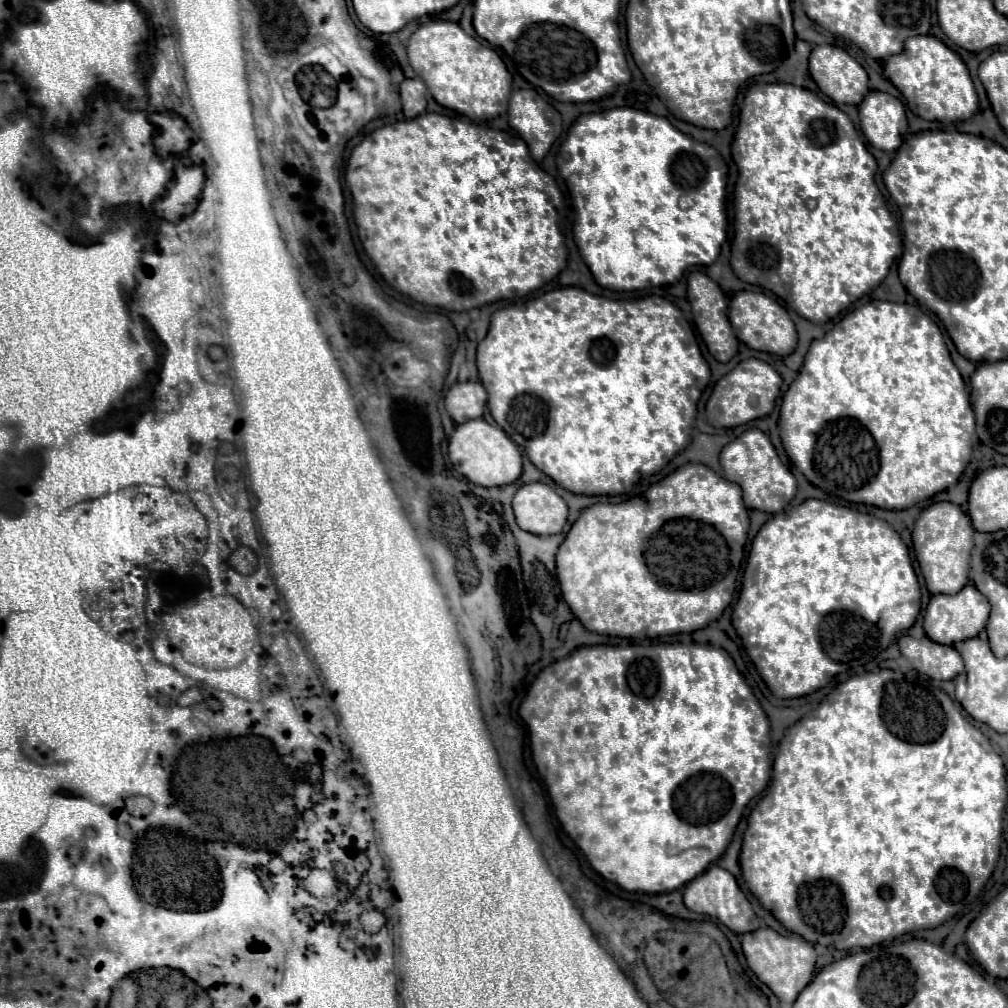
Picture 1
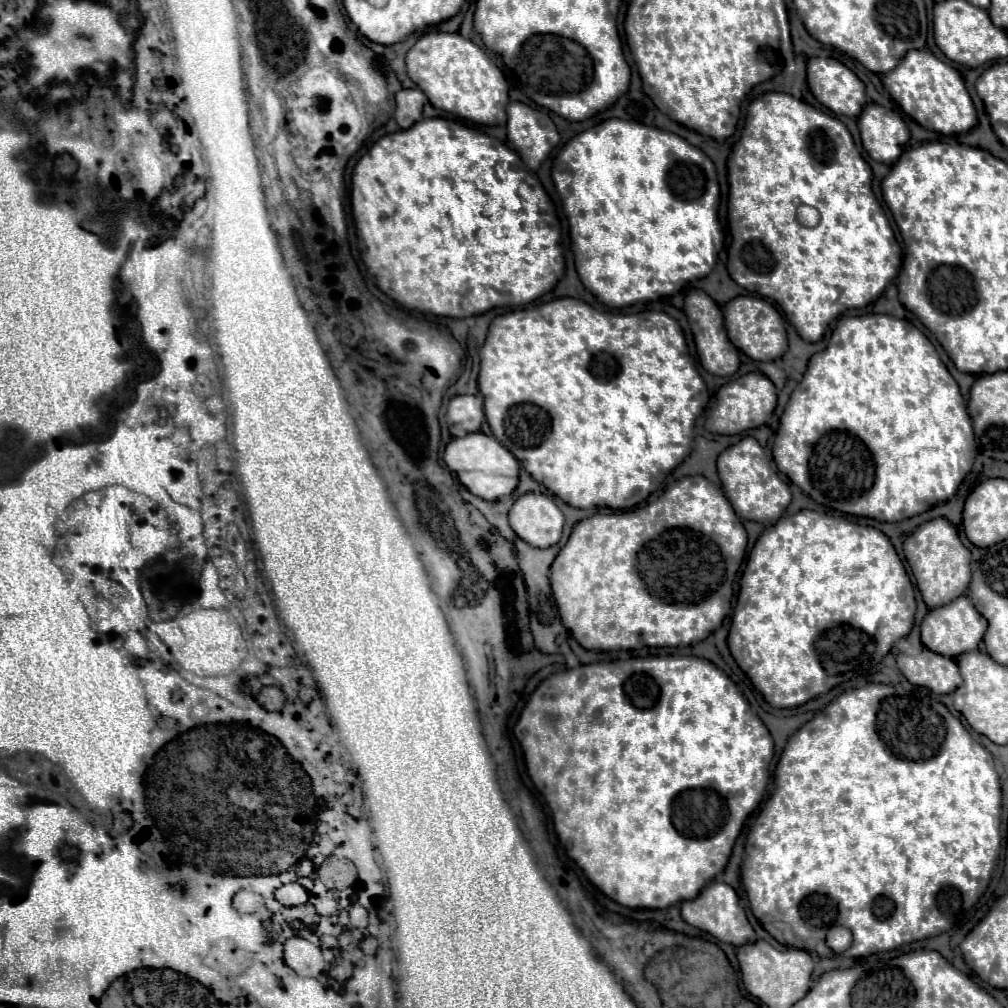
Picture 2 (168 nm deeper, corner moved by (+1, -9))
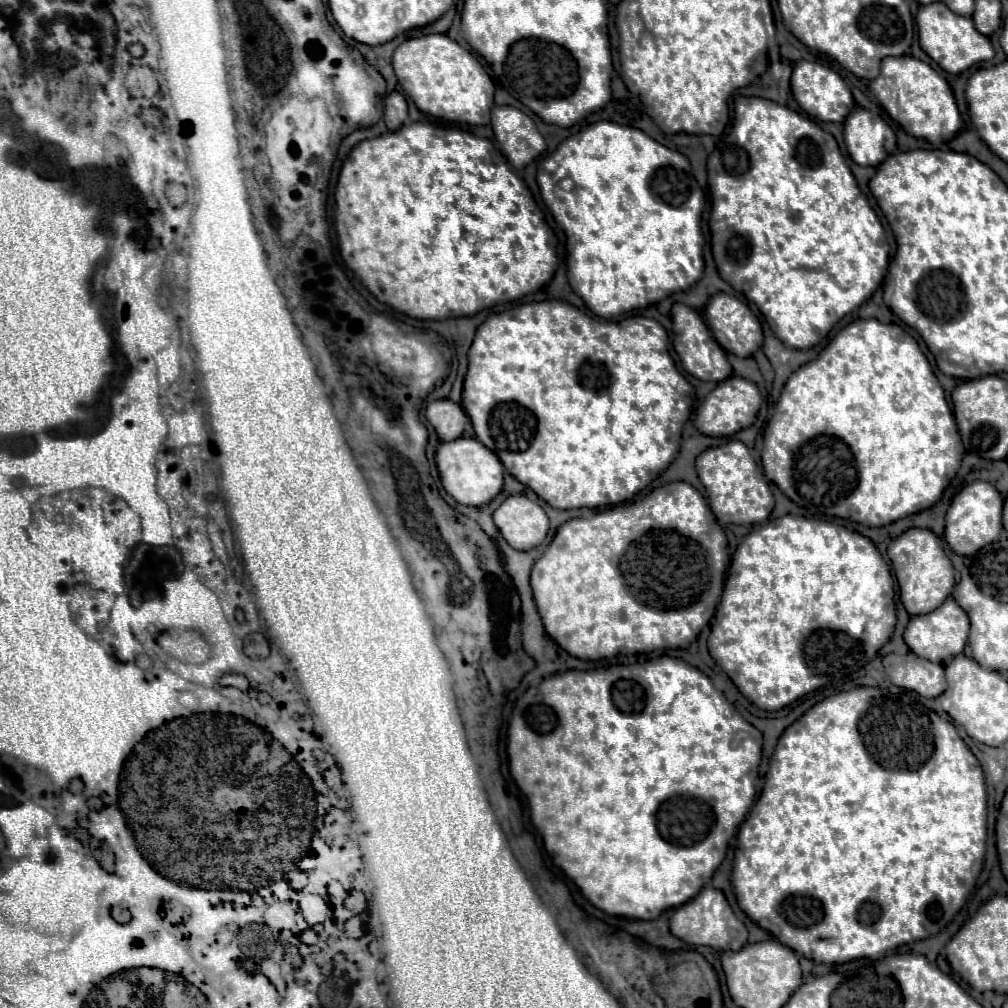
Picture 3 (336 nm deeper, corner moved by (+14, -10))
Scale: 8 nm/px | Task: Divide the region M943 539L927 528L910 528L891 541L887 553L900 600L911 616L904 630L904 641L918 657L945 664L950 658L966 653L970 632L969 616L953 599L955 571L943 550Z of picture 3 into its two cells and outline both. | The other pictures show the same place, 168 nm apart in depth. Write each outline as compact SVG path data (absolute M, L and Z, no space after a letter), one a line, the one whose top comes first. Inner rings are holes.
M910 528L891 541L887 553L900 600L910 616L930 613L952 596L956 585L955 571L943 550L943 539L927 528Z
M949 596L940 607L930 613L911 616L903 637L910 652L933 663L945 664L950 658L966 653L969 632L969 616L961 610L953 596Z

